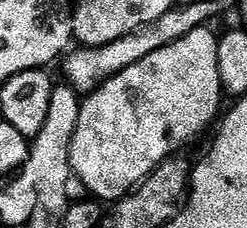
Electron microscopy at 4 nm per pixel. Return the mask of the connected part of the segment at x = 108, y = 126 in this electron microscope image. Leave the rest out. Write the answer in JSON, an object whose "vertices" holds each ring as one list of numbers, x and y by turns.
{"vertices":[[202,28,187,32,183,40,175,40,175,44,167,44,167,48,151,52,151,56,143,56,139,64,123,68,123,72,101,83,82,101,75,140,71,144,71,160,76,181,81,181,93,193,90,195,94,199,105,204,119,201,130,190,137,189,158,166,184,151,181,149,188,142,195,141,209,125,212,127,218,121,222,113,223,91,219,76,218,35,211,31]]}

